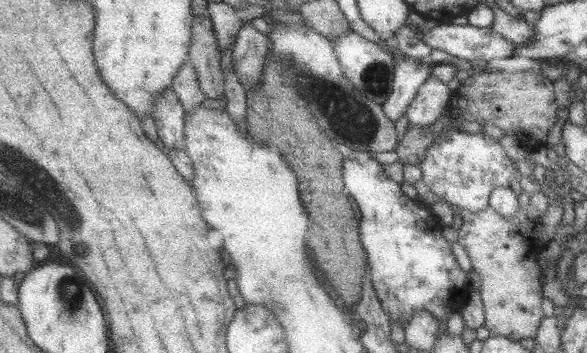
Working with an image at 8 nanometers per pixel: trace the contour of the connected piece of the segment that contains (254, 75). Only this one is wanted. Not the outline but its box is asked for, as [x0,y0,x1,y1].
[232,21,268,89]

